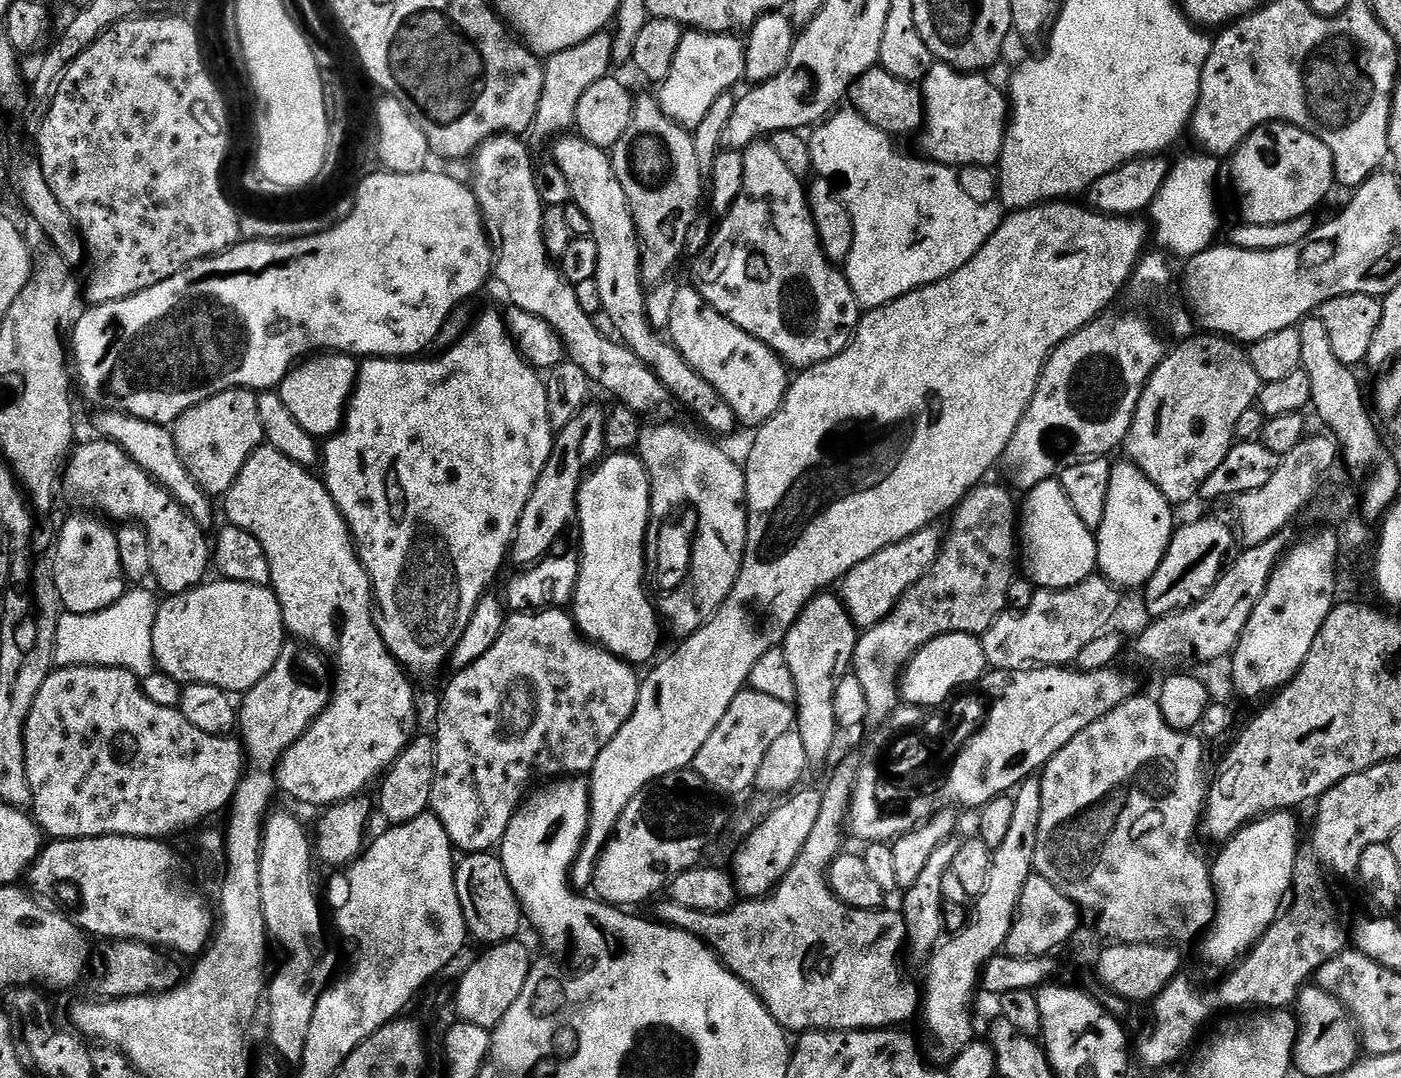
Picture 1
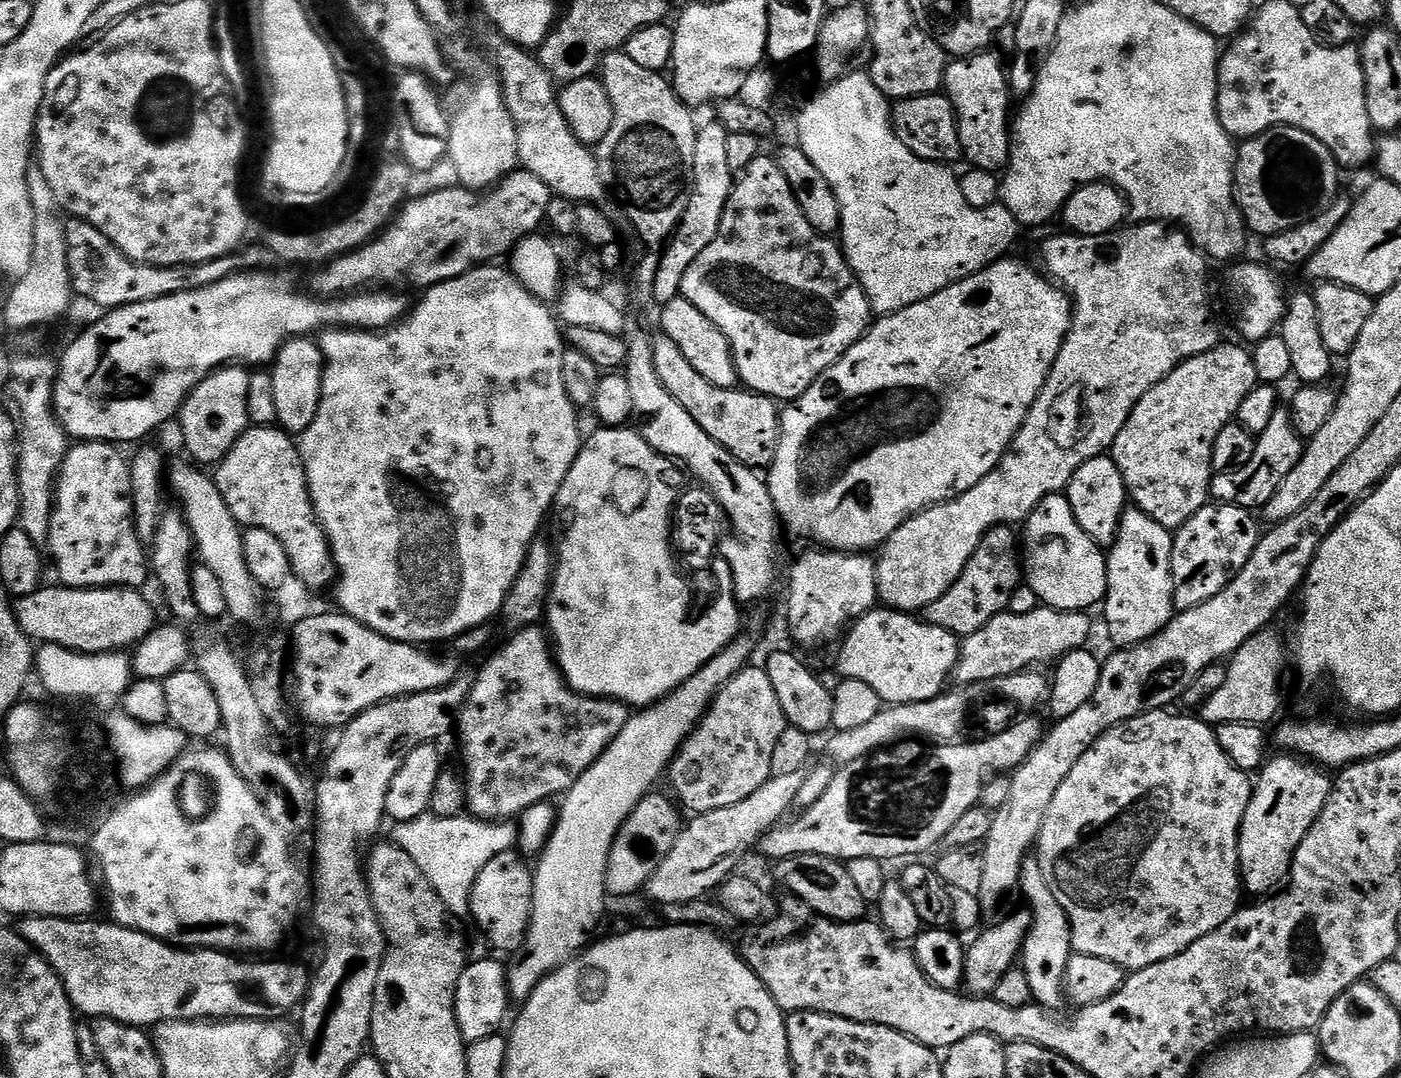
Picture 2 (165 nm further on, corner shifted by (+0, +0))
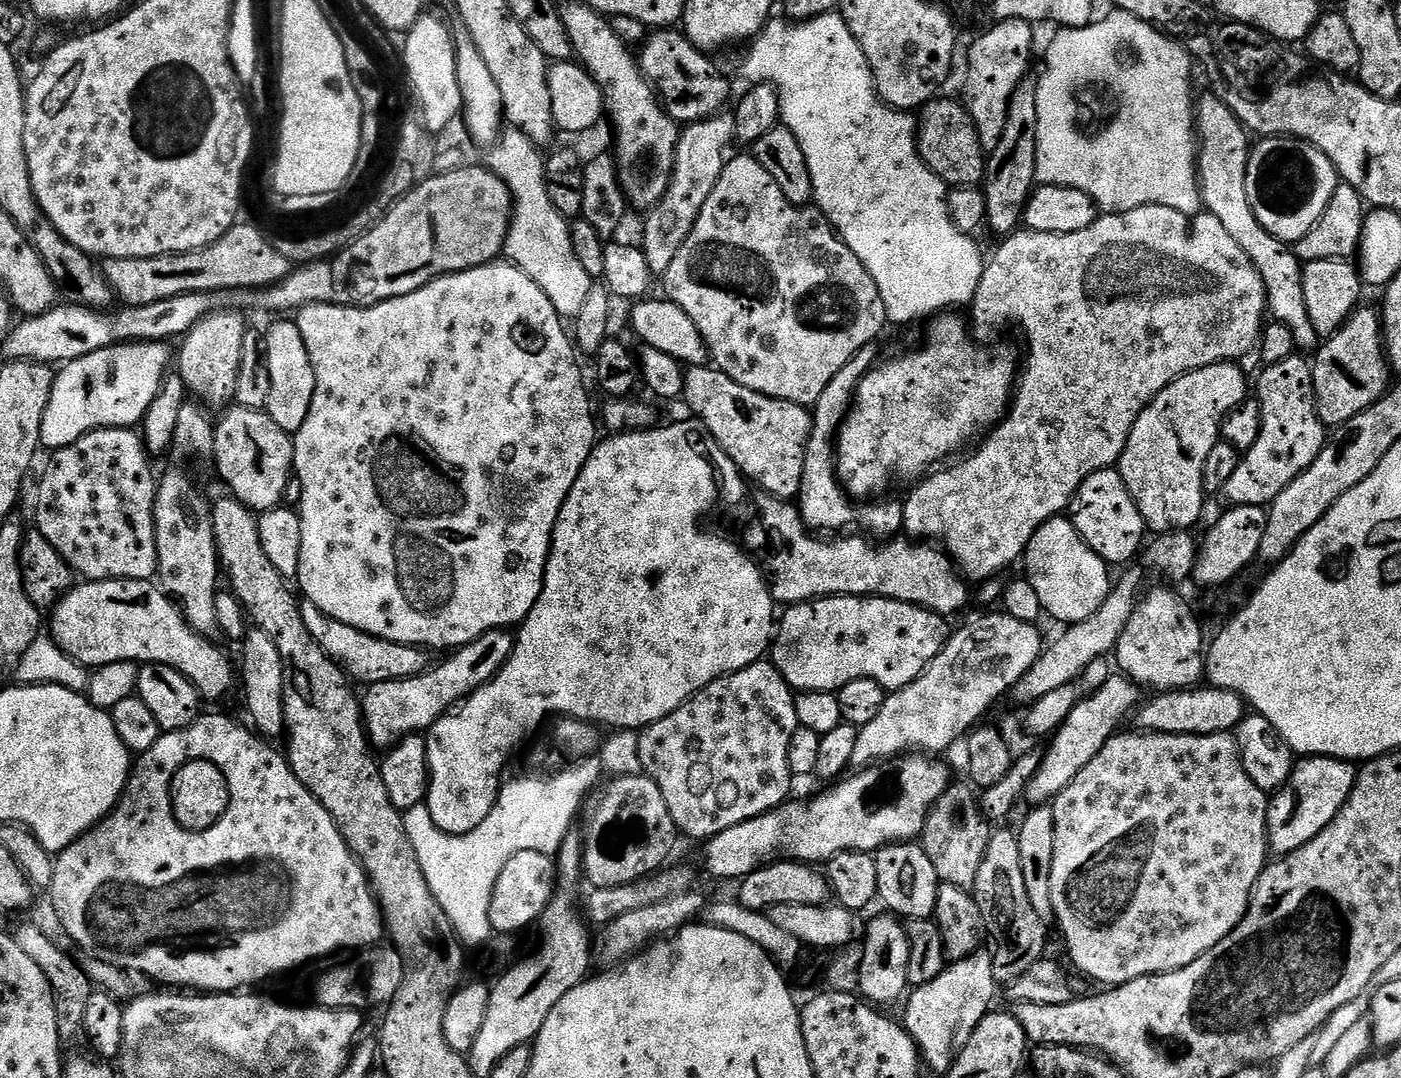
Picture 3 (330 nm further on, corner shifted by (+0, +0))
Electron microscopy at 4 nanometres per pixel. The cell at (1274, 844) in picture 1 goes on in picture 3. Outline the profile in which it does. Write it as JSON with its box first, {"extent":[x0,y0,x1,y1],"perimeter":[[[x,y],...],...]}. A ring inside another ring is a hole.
{"extent":[1268,756,1357,858],"perimeter":[[[1309,756],[1301,759],[1293,767],[1283,788],[1268,801],[1268,846],[1271,855],[1276,858],[1289,856],[1294,850],[1306,846],[1306,842],[1318,838],[1318,834],[1326,830],[1326,826],[1334,820],[1350,798],[1356,774],[1357,769],[1351,763],[1336,760],[1332,756]]]}

